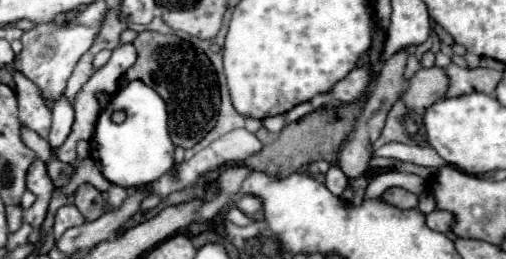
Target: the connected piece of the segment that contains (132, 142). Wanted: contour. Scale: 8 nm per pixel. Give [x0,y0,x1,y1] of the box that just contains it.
[89,81,175,187]

